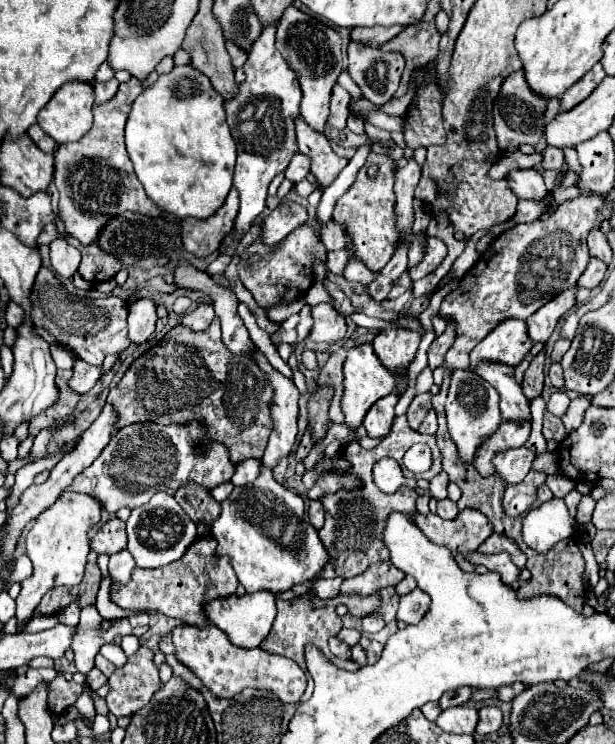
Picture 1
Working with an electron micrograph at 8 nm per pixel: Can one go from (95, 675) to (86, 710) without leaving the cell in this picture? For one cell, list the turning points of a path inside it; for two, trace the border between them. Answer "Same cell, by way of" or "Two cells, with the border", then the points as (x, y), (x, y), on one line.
Two cells, with the border (87, 679), (89, 686), (94, 693)

